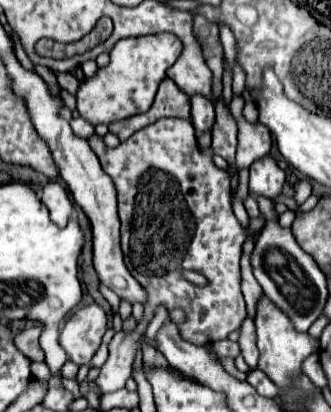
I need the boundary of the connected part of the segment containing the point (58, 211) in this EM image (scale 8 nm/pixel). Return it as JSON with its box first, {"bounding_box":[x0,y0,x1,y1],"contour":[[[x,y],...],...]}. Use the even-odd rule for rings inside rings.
{"bounding_box":[41,181,73,225],"contour":[[[49,181],[45,187],[43,187],[43,195],[41,195],[41,201],[43,205],[49,209],[51,213],[51,219],[57,223],[57,225],[65,225],[67,219],[73,215],[73,203],[69,199],[69,193],[67,189],[59,183],[59,181]]]}

